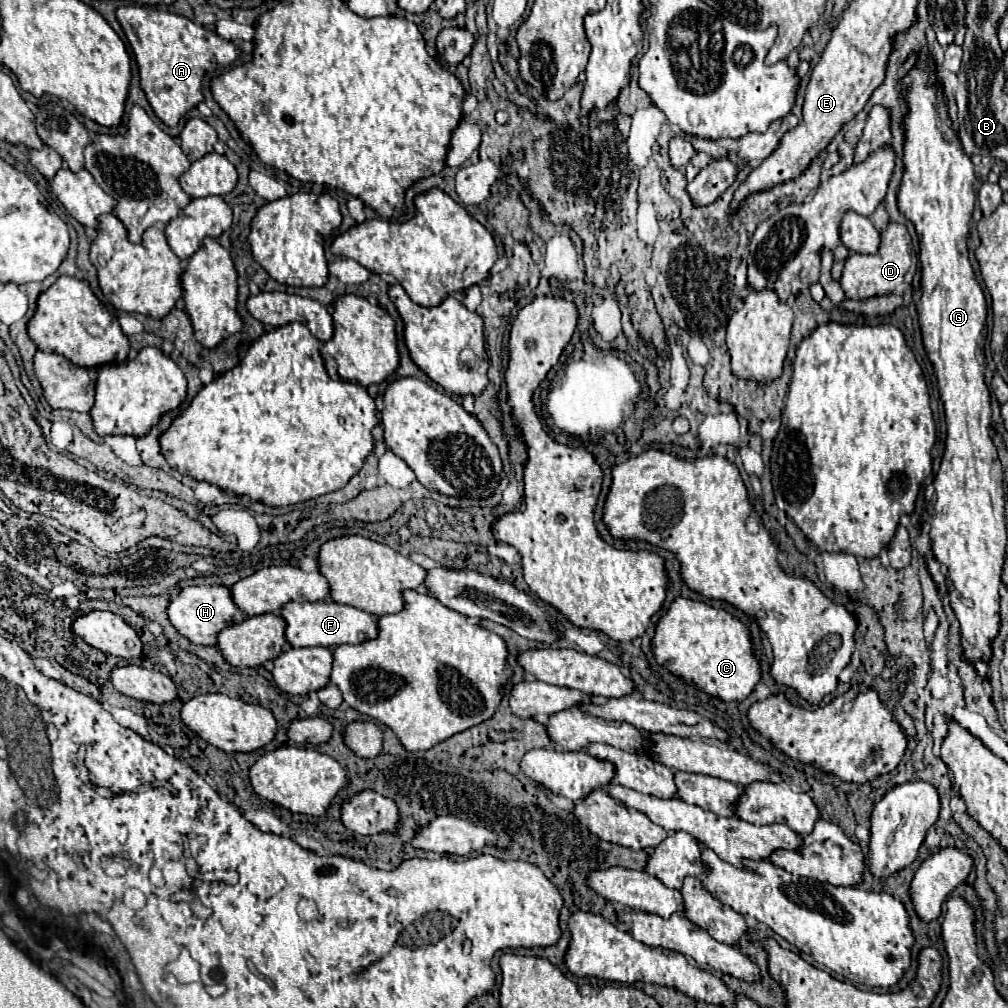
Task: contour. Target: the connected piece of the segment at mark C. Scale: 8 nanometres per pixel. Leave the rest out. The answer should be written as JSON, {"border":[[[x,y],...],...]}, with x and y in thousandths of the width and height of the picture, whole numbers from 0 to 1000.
{"border":[[[673,591],[667,597],[667,601],[663,603],[663,607],[655,613],[647,641],[649,641],[649,651],[651,651],[653,659],[659,659],[667,669],[677,671],[683,677],[688,677],[692,683],[700,685],[706,690],[712,690],[718,696],[738,694],[740,690],[746,688],[750,679],[756,675],[754,655],[748,651],[742,621],[734,613],[726,611],[724,607],[720,607],[716,603],[708,603],[694,595],[685,595],[685,593]]]}

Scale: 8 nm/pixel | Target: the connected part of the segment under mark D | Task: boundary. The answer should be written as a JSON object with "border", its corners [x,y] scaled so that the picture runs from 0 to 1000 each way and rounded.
{"border":[[[883,220],[875,232],[873,232],[873,246],[869,252],[843,252],[833,276],[833,284],[837,286],[839,294],[845,298],[851,296],[863,296],[863,294],[871,294],[871,292],[897,292],[907,276],[909,264],[911,264],[911,256],[907,252],[907,248],[897,248],[897,244],[903,244],[903,230],[897,222],[887,222]]]}

